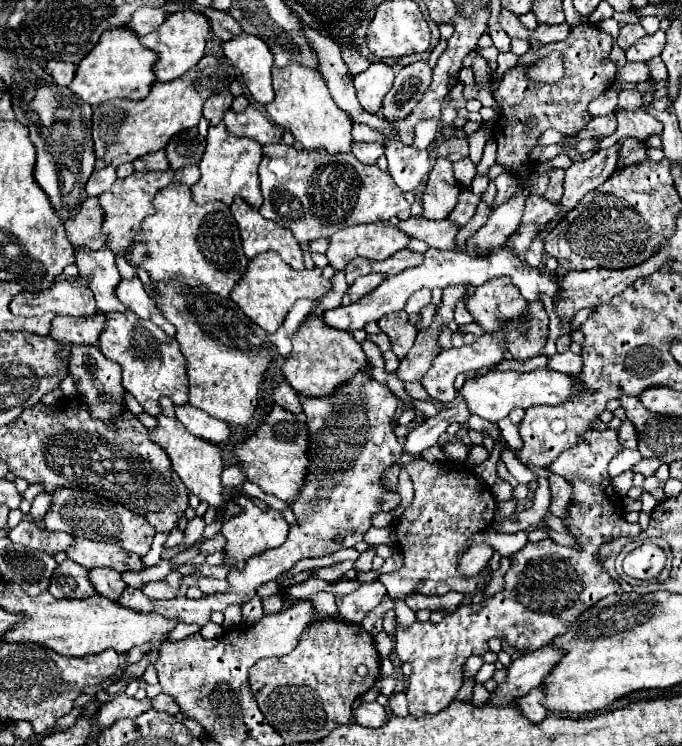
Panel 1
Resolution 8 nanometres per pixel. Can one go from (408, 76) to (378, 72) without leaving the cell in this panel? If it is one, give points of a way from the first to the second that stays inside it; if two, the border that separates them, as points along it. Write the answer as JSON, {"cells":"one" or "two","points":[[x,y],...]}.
{"cells":"two","points":[[380,114],[384,98],[386,97],[386,94],[388,94],[388,92],[392,89],[396,74]]}

